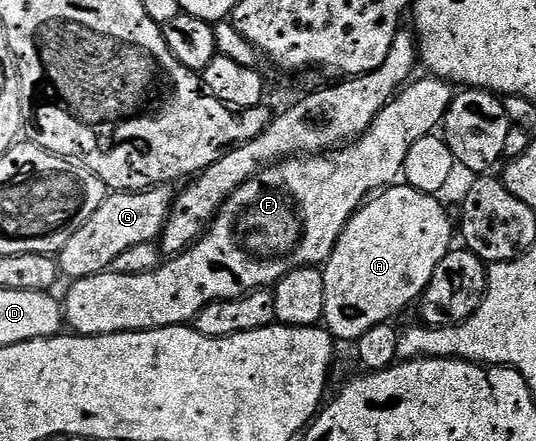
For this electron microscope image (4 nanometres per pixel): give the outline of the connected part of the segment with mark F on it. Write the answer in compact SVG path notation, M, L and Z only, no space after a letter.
M422 75L417 79L411 80L395 96L394 100L389 101L380 111L380 115L376 115L374 122L367 127L365 133L361 137L341 146L333 155L299 155L297 157L288 157L285 161L277 161L274 165L267 165L262 172L249 177L237 191L228 198L220 207L217 217L210 225L210 228L190 246L184 253L178 254L163 260L153 273L146 274L116 274L111 271L98 273L94 277L80 277L69 282L70 290L64 296L64 321L67 326L70 325L75 334L79 337L100 337L104 333L137 333L140 329L163 329L164 327L172 327L173 325L185 325L193 322L194 318L200 315L200 311L204 311L204 307L208 307L213 301L235 301L238 297L245 297L246 294L255 291L265 290L267 287L277 285L280 279L284 279L284 275L288 275L297 269L307 267L321 266L332 255L332 251L336 247L336 243L340 239L340 235L344 231L344 227L350 222L356 210L362 208L366 204L371 195L377 194L379 191L395 184L402 177L402 164L404 159L408 159L408 151L420 140L429 138L433 129L437 130L442 124L442 118L446 116L448 107L454 102L456 89L449 81L442 80L441 77L433 75Z

